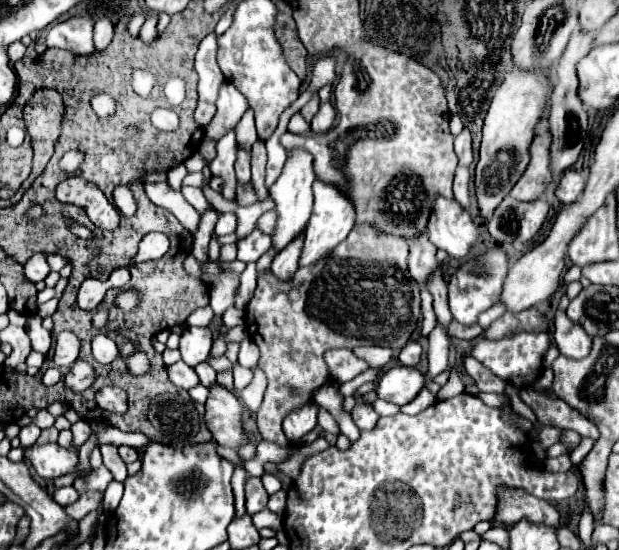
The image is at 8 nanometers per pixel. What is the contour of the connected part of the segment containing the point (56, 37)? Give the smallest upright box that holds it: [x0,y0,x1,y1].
[46,17,94,55]

